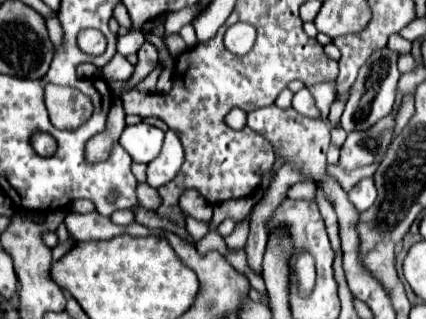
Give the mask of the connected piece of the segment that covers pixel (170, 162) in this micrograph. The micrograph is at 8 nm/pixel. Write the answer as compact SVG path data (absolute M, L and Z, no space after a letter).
M166 131L166 141L164 141L164 147L162 147L158 159L148 163L148 169L146 169L148 181L146 183L152 187L166 185L168 181L172 181L176 177L182 163L184 163L184 151L182 151L180 139L176 137L174 131Z

